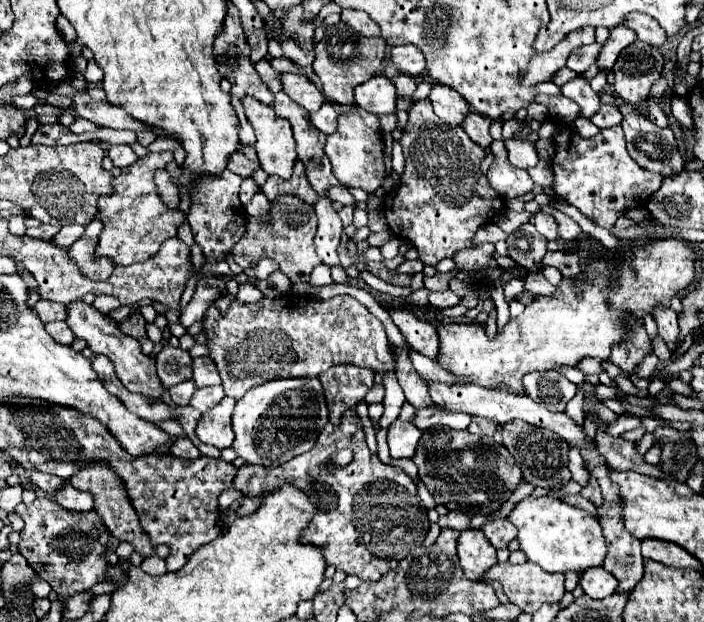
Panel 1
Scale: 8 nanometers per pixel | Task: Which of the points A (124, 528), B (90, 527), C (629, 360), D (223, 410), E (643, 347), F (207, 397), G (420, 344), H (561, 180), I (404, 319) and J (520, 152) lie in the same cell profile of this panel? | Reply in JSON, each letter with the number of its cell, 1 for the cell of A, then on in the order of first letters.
{"A":1,"B":2,"C":3,"D":4,"E":3,"F":5,"G":6,"H":7,"I":6,"J":8}

